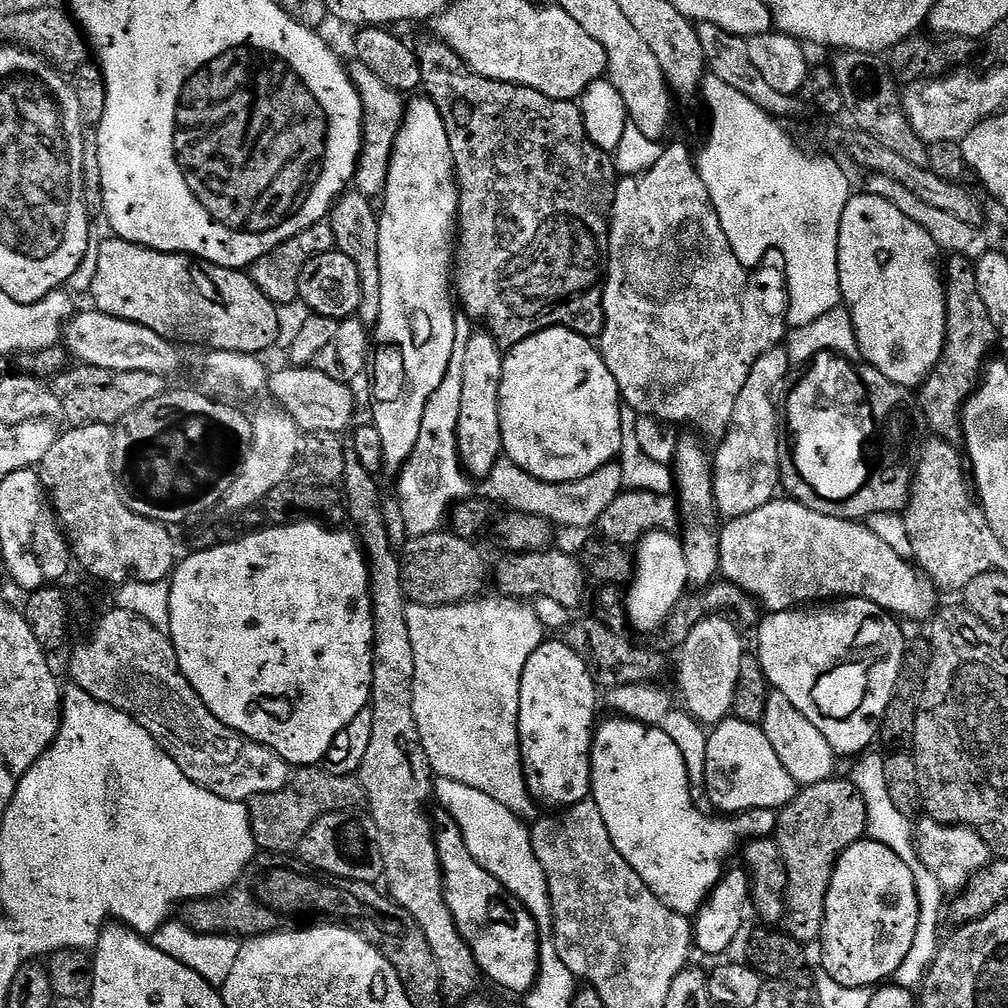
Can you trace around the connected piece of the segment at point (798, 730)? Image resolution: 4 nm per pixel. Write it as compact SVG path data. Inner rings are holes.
M775 690L769 691L762 727L771 745L774 746L774 753L778 754L782 765L790 772L790 777L800 786L833 779L835 772L832 771L836 768L838 757L833 752L830 742L826 742L826 738L818 734L817 728L810 726L810 722L806 722L806 718L802 718L802 714L798 714L798 710L790 706L786 694Z

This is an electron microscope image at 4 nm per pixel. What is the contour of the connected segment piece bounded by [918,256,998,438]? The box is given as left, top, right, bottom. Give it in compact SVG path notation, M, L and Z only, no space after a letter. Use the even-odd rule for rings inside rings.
M961 256L946 260L946 295L948 297L948 333L944 352L927 380L918 389L918 408L923 412L927 427L937 437L954 438L959 435L960 414L964 401L972 395L974 385L982 375L989 359L988 351L998 343L996 327L978 294L975 263Z

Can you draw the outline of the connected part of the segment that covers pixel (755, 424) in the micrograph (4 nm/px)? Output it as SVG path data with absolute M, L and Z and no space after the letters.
M787 347L770 349L758 358L746 386L742 386L742 394L738 394L738 402L734 402L728 432L719 441L720 449L715 449L712 466L713 498L717 513L725 521L742 518L742 514L777 499L782 484L782 412L776 409L776 391L783 386L788 371Z

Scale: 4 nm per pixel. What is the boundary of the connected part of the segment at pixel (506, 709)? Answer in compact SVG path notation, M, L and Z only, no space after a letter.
M477 598L469 601L467 604L447 604L441 608L431 608L425 604L413 604L411 602L406 606L406 626L410 626L410 646L414 646L414 722L418 726L418 738L422 738L422 750L426 750L426 758L430 762L433 773L439 778L450 778L454 782L462 782L466 786L474 786L474 790L482 790L482 794L490 794L490 798L494 798L494 802L502 802L502 806L506 806L506 810L510 810L520 820L532 822L537 819L538 805L533 800L530 790L526 786L526 778L524 777L524 767L522 766L522 758L520 757L520 739L518 738L518 702L520 701L520 683L522 682L522 670L526 670L526 662L530 658L530 654L534 654L534 650L538 650L538 646L543 644L546 639L546 629L540 624L539 618L535 616L535 610L532 606L519 600L511 598L495 598L496 600L484 600L485 598Z

